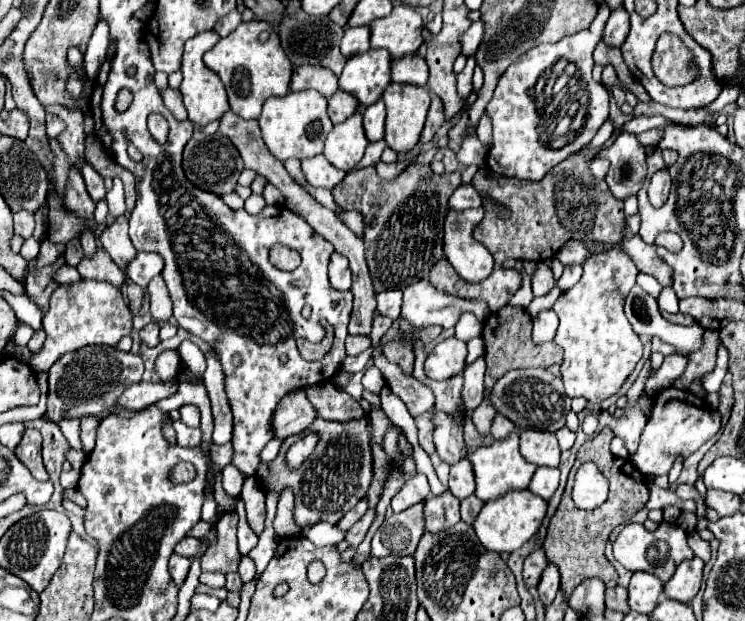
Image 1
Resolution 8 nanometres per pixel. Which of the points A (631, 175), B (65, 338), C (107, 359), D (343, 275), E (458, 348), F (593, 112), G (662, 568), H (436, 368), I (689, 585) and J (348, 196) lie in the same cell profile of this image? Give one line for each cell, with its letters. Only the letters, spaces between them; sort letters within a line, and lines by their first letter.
A
B
C
D
E H
F
G
I
J

